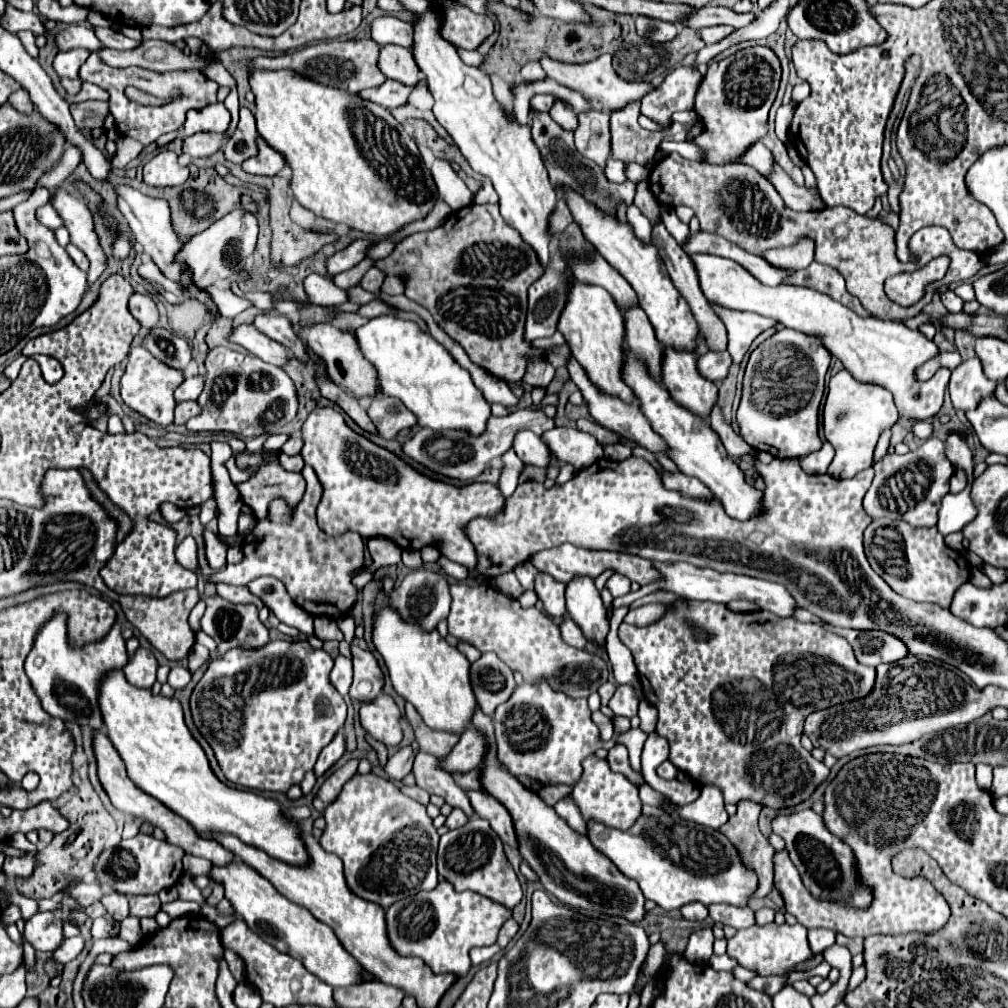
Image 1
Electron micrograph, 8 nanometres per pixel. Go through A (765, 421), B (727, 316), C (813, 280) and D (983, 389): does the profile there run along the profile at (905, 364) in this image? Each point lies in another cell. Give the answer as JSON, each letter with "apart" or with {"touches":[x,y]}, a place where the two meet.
{"A":{"touches":[810,335]},"B":{"touches":[747,311]},"C":{"touches":[828,296]},"D":{"touches":[948,380]}}

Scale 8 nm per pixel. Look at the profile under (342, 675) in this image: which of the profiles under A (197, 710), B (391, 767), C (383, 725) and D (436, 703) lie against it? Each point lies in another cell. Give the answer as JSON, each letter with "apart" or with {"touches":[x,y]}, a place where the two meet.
{"A":{"touches":[332,682]},"B":"apart","C":"apart","D":"apart"}

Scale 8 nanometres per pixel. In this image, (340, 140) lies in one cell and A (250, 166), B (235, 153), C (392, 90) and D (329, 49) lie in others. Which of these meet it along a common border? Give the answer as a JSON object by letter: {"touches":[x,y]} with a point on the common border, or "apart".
{"A":{"touches":[272,148]},"B":{"touches":[256,125]},"C":{"touches":[374,102]},"D":{"touches":[306,77]}}

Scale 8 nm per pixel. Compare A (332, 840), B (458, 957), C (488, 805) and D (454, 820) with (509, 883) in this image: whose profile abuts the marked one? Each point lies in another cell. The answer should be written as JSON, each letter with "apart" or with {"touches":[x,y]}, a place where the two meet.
{"A":{"touches":[436,856]},"B":{"touches":[477,894]},"C":{"touches":[490,827]},"D":{"touches":[460,826]}}

